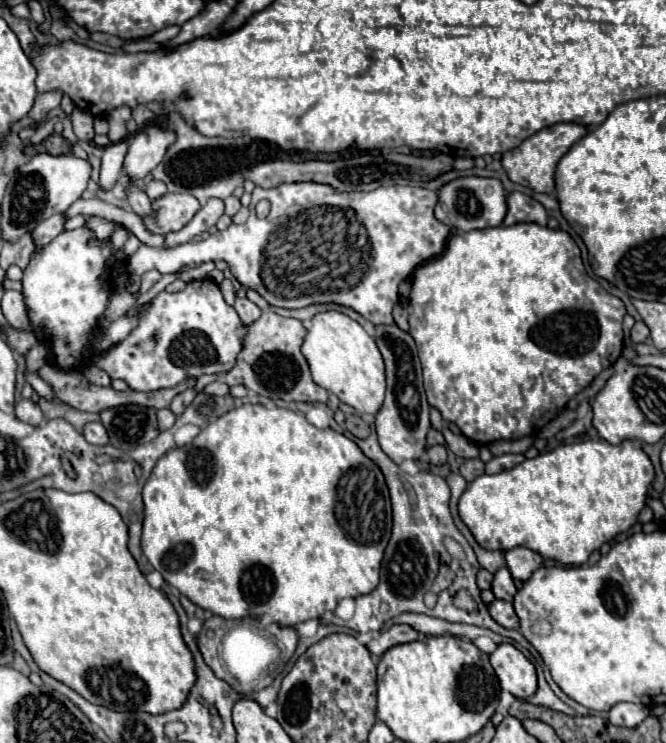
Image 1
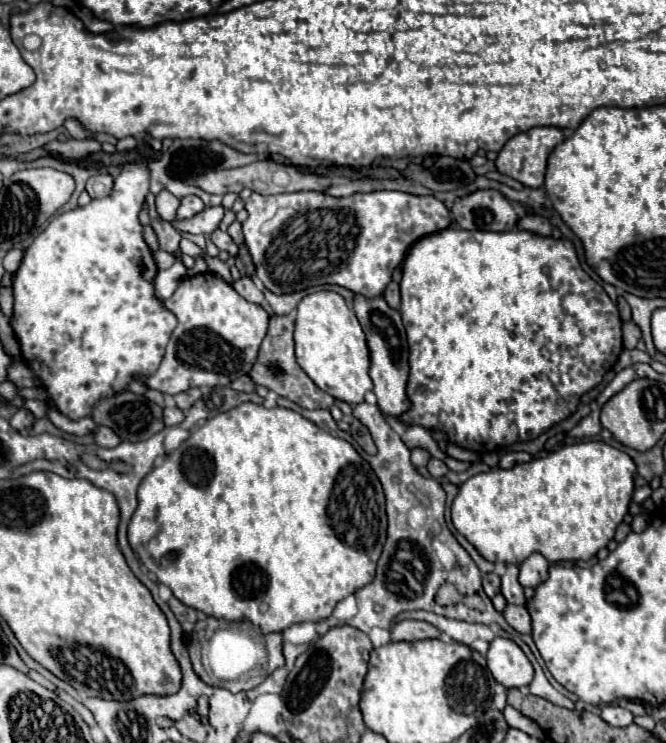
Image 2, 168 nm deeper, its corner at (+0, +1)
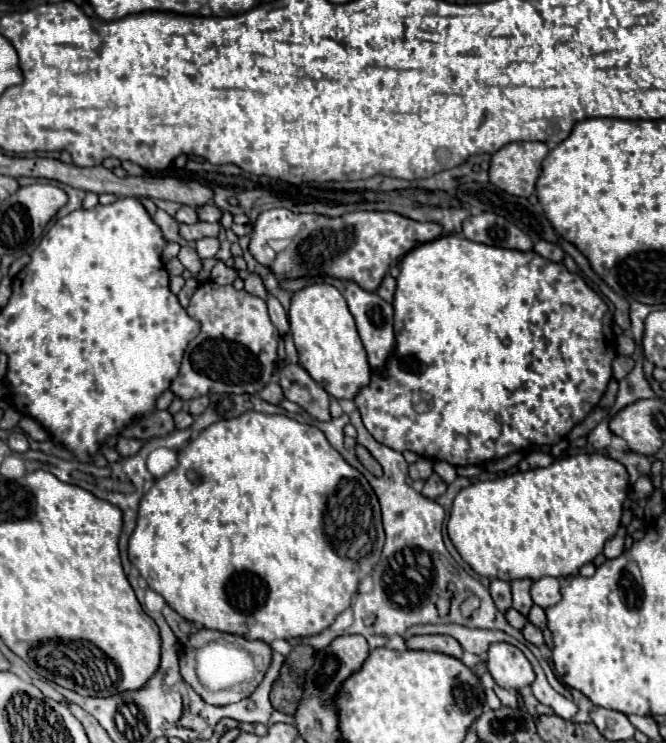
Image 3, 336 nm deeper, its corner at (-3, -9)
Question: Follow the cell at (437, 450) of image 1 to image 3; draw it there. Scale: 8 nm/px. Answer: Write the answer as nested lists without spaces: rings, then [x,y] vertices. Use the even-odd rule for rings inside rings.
[[[432,474],[428,480],[426,480],[426,484],[424,484],[424,488],[422,488],[422,496],[424,498],[430,498],[430,500],[436,500],[442,492],[446,490],[446,484],[440,480],[440,476],[438,474]]]

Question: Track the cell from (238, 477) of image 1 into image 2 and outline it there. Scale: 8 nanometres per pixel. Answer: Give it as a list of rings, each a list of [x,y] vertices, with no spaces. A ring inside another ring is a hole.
[[[243,402],[241,406],[221,412],[215,418],[199,426],[191,436],[171,454],[165,456],[163,464],[153,468],[139,484],[137,490],[139,506],[131,518],[127,538],[133,552],[139,554],[141,562],[157,580],[173,590],[173,596],[179,598],[185,606],[191,606],[207,616],[225,618],[233,622],[249,620],[267,632],[283,632],[285,628],[299,622],[319,622],[329,618],[335,604],[355,594],[355,590],[373,582],[377,560],[381,556],[385,538],[387,538],[387,514],[385,514],[385,496],[379,478],[373,468],[359,456],[359,452],[347,442],[333,436],[327,430],[321,430],[311,420],[287,408],[263,408],[261,404]]]

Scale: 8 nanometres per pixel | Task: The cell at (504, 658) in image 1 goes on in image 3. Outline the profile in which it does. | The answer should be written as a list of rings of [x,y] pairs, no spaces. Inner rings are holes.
[[[496,642],[488,648],[488,672],[502,688],[516,688],[522,690],[532,684],[534,670],[528,658],[512,644]]]

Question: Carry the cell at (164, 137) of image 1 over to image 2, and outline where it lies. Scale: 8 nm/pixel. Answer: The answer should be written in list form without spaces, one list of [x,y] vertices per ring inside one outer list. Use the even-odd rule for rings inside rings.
[[[143,160],[127,162],[115,176],[113,192],[107,198],[91,200],[85,208],[63,212],[33,240],[25,250],[23,262],[15,272],[13,296],[15,312],[11,326],[25,364],[43,380],[53,406],[79,420],[89,416],[91,406],[117,392],[135,376],[153,374],[165,354],[165,344],[177,326],[177,318],[161,308],[153,296],[157,266],[149,246],[141,236],[139,212],[149,192],[149,166]]]

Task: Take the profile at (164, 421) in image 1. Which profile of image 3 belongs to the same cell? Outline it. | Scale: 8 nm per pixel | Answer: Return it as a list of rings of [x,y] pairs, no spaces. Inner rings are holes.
[[[184,408],[184,410],[180,410],[178,414],[174,414],[174,422],[176,422],[176,428],[178,428],[178,430],[184,430],[184,428],[190,428],[190,426],[192,426],[194,416]]]

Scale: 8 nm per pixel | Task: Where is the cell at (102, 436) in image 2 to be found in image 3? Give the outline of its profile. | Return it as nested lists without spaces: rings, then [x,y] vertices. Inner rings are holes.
[[[120,436],[116,450],[118,450],[118,454],[120,454],[122,458],[128,458],[128,456],[138,454],[138,450],[142,448],[142,444],[144,444],[144,442],[140,442],[140,440],[136,440],[136,438],[124,438],[124,436]]]

